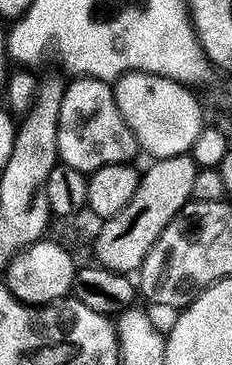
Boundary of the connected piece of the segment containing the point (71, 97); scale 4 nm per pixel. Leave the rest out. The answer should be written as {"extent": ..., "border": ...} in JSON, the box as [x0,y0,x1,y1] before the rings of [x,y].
{"extent":[57,80,139,173],"border":[[[106,80],[66,82],[63,105],[59,105],[57,154],[60,162],[86,173],[103,169],[103,165],[133,163],[136,160],[136,155],[139,155],[137,138],[131,129],[127,129],[127,121],[123,121],[115,93]]]}

